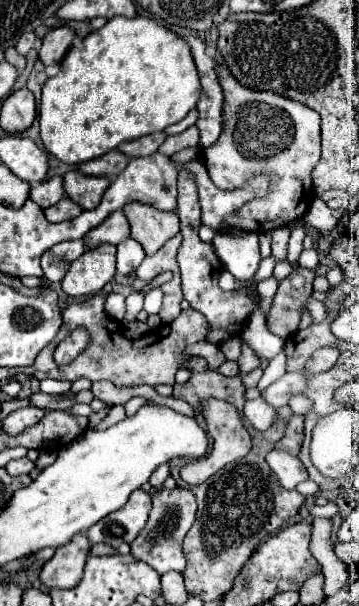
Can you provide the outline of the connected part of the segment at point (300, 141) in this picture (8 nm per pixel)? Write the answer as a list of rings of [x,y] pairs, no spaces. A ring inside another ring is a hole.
[[[217,66],[217,74],[225,94],[225,104],[223,132],[219,140],[203,152],[211,180],[219,188],[235,190],[245,186],[255,172],[269,172],[271,176],[267,196],[249,200],[241,212],[233,216],[233,220],[237,220],[237,228],[245,232],[263,232],[303,218],[313,198],[311,170],[321,160],[319,114],[303,104],[285,100],[275,92],[253,92],[249,88],[241,88],[227,68]]]

